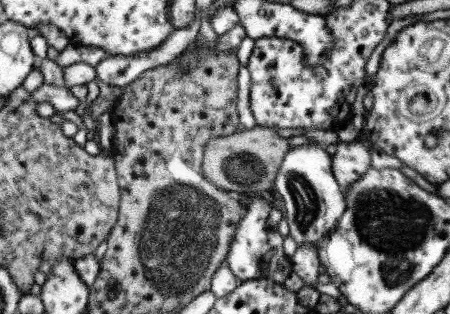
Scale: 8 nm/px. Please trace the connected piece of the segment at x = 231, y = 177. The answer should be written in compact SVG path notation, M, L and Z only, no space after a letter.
M255 126L240 128L229 135L215 135L205 143L203 175L211 184L241 195L257 194L275 186L275 177L285 153L291 149L289 138L279 136L277 129Z

